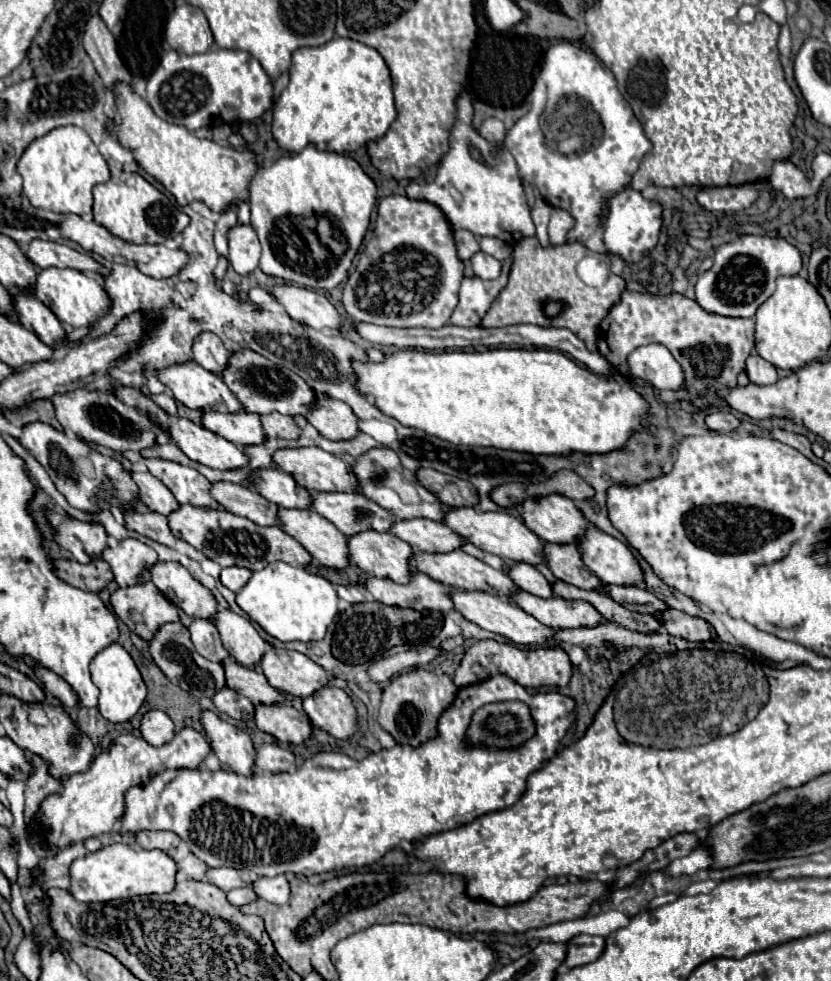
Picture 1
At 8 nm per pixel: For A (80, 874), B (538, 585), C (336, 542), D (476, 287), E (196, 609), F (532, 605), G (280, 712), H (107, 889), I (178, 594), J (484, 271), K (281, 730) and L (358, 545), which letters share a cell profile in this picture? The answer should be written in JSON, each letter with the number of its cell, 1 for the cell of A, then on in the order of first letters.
{"A":1,"B":2,"C":3,"D":4,"E":5,"F":6,"G":7,"H":1,"I":5,"J":8,"K":7,"L":9}

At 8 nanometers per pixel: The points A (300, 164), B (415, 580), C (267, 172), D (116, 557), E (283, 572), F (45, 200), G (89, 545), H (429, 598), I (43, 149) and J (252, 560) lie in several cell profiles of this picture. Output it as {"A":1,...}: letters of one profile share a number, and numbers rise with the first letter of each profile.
{"A":1,"B":2,"C":1,"D":3,"E":4,"F":5,"G":6,"H":2,"I":5,"J":7}

